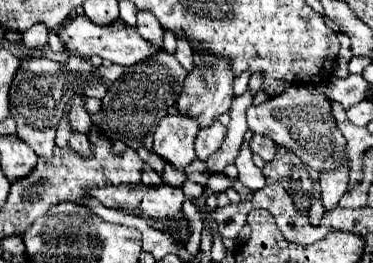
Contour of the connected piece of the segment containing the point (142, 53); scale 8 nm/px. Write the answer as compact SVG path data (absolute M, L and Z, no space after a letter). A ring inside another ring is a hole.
M77 16L73 22L69 22L65 28L59 30L59 38L65 44L65 50L75 54L75 56L83 56L83 58L91 58L91 56L99 56L103 60L109 60L113 64L121 64L121 66L133 66L139 60L151 58L153 54L157 54L161 48L149 44L147 40L143 40L137 32L137 28L125 26L121 20L113 22L111 26L97 26L93 22L89 22L89 18L85 16Z

